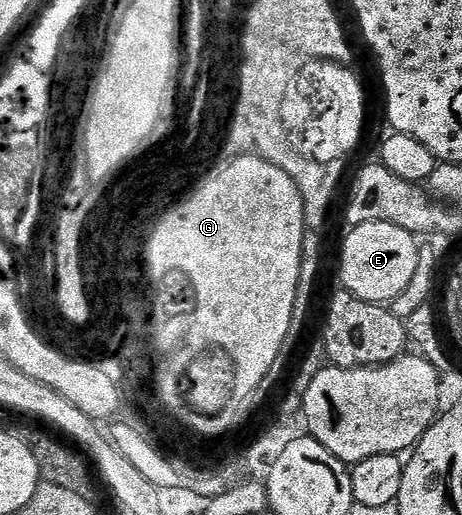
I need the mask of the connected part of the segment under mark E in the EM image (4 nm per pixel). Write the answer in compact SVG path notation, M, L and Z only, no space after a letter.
M370 221L354 226L351 234L343 241L343 250L339 253L339 277L343 280L342 288L346 292L357 295L357 299L374 301L376 303L390 303L401 295L413 283L413 275L417 275L420 242L417 243L416 234L405 231L405 227L397 227L393 223Z

